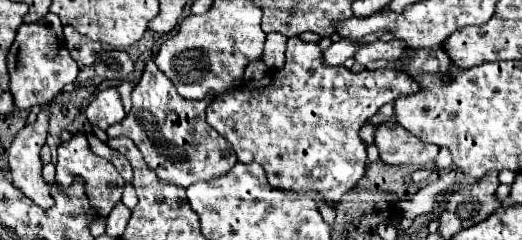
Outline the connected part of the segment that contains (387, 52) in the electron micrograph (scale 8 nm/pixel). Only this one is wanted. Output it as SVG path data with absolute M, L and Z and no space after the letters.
M376 40L368 46L362 46L358 50L358 56L356 62L358 64L368 64L368 62L374 62L374 60L398 60L406 50L406 42L402 42L402 50L400 50L400 40L390 40L390 42L382 42L382 40Z

